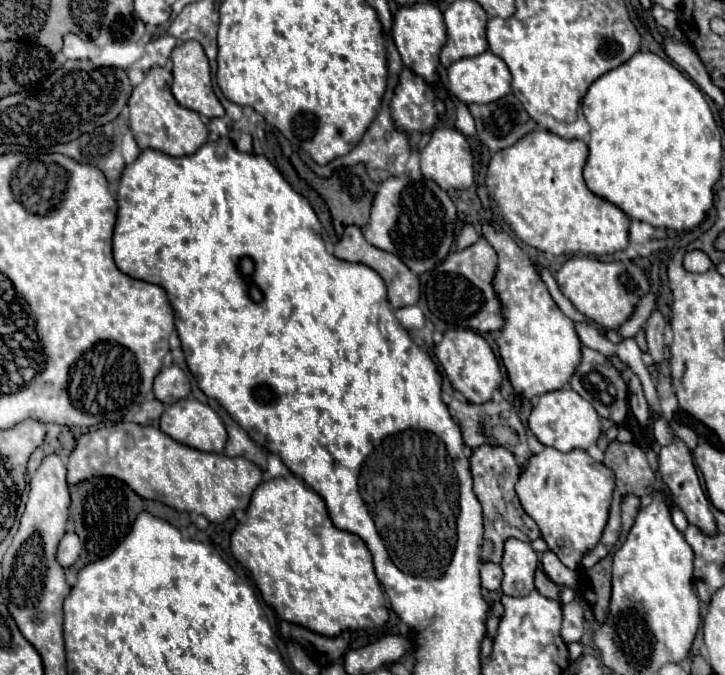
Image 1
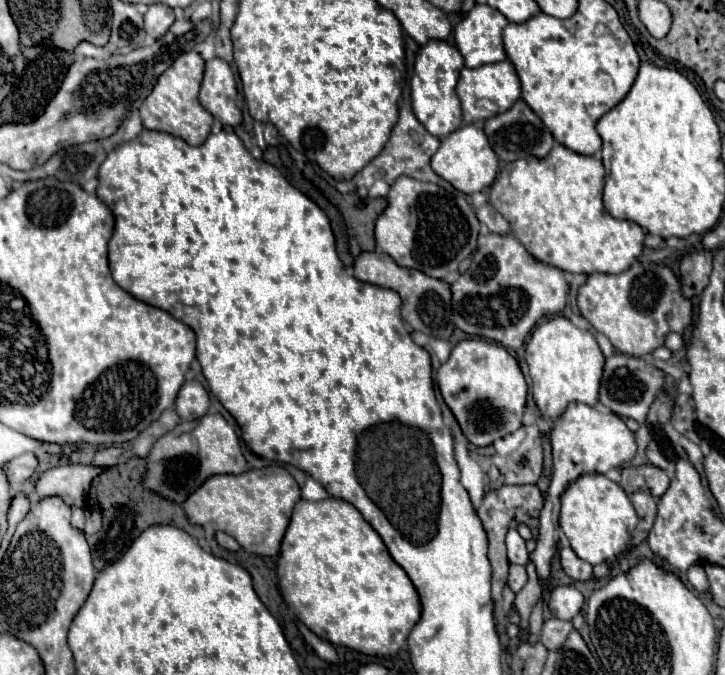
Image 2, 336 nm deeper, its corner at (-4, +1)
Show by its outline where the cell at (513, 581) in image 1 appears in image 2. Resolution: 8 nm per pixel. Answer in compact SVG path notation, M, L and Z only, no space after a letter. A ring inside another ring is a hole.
M517 530L507 532L505 544L507 544L507 558L511 564L527 564L529 552L525 548L525 540L519 536Z

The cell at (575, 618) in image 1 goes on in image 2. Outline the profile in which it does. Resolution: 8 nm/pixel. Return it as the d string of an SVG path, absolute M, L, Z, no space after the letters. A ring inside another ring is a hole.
M557 586L549 592L549 612L559 620L571 620L583 606L583 594L573 586Z

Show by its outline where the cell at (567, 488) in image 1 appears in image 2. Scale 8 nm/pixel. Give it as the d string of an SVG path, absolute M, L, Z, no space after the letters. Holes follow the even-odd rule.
M587 474L573 482L561 496L559 526L565 532L575 554L589 564L611 562L633 550L631 538L637 528L637 512L625 490L603 474Z

